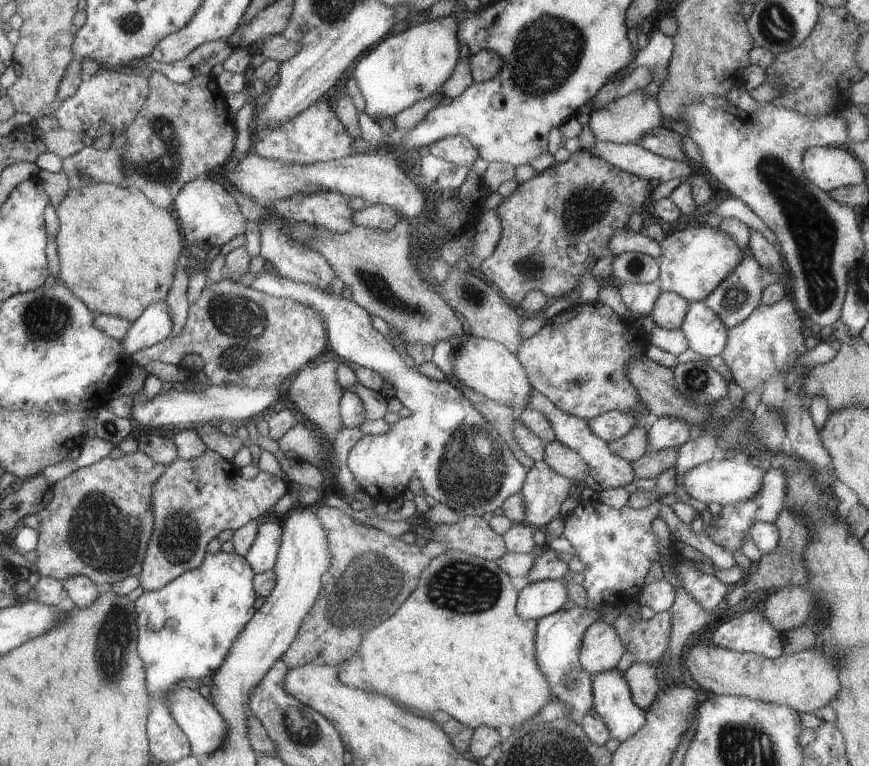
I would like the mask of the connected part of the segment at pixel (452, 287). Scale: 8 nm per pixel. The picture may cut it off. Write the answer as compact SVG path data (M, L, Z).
M455 266L446 280L438 284L435 289L463 318L467 335L498 341L511 353L516 354L519 351L522 344L522 336L520 336L522 318L518 316L516 308L512 308L506 300L502 300L502 296L490 284L486 284L484 280L476 278L469 272L463 272Z

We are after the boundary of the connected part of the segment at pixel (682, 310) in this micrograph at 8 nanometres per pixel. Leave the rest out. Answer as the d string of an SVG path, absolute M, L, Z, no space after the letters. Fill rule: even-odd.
M661 290L651 312L652 320L666 330L680 329L689 304L683 296Z

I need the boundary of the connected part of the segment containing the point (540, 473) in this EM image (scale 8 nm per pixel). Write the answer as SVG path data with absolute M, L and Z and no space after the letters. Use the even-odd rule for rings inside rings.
M535 464L521 488L527 524L544 530L550 520L560 517L560 506L575 482L548 466Z

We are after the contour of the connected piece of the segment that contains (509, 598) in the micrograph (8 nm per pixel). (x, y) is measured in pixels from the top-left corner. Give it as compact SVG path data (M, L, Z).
M448 548L429 562L429 566L422 571L416 590L401 604L401 607L389 619L377 624L362 635L358 650L348 661L340 664L339 680L352 689L362 689L369 693L391 696L395 703L402 704L408 711L419 715L424 715L425 712L431 714L438 711L447 712L468 728L476 728L482 724L495 729L500 728L502 724L514 729L524 726L527 721L538 714L540 708L552 700L552 685L537 664L536 628L538 621L526 620L517 612L519 593L513 588L510 579L510 576L498 566L496 561L482 559L458 549Z

